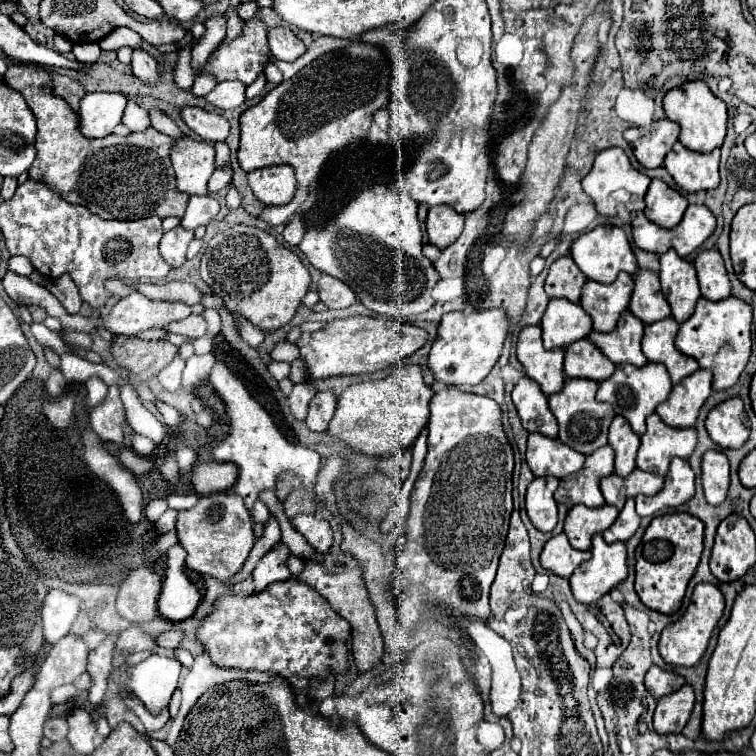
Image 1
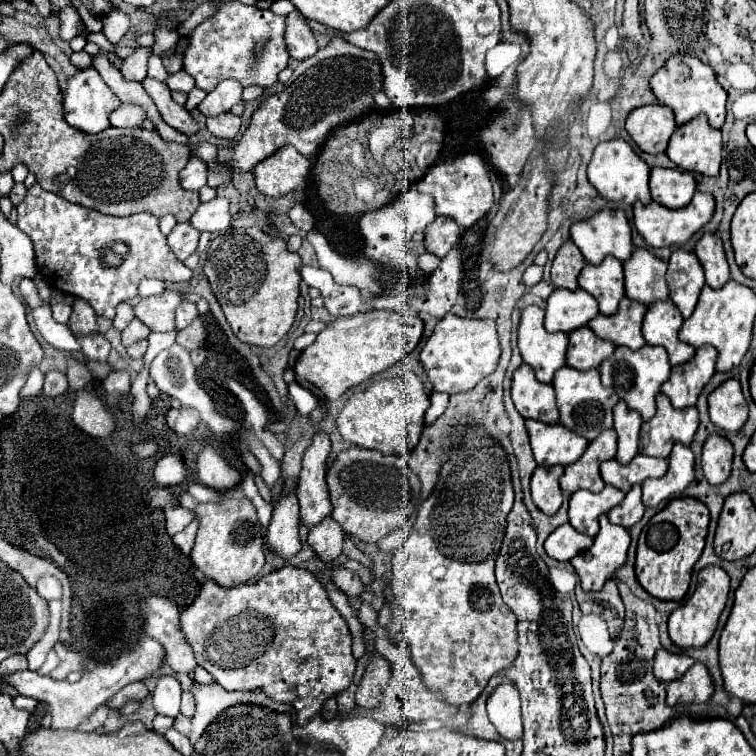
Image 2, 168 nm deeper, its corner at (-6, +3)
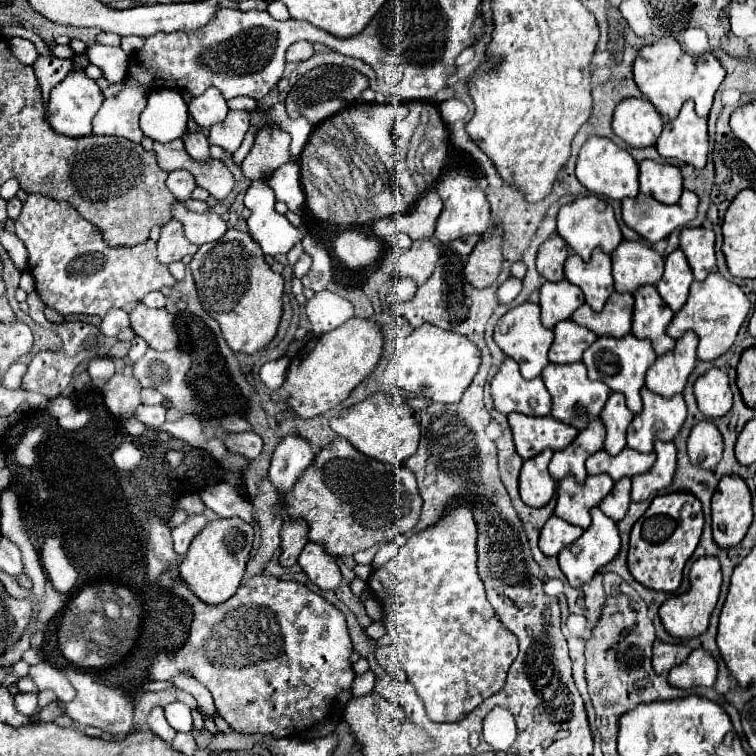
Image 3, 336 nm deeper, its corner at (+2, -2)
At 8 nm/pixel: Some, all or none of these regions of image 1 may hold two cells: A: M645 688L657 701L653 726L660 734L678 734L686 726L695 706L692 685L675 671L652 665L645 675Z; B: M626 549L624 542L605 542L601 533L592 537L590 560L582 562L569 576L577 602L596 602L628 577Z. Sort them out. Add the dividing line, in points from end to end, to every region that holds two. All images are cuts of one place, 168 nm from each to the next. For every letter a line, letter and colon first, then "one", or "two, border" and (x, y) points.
A: two, border (685, 683), (671, 693), (666, 693), (656, 700)
B: one

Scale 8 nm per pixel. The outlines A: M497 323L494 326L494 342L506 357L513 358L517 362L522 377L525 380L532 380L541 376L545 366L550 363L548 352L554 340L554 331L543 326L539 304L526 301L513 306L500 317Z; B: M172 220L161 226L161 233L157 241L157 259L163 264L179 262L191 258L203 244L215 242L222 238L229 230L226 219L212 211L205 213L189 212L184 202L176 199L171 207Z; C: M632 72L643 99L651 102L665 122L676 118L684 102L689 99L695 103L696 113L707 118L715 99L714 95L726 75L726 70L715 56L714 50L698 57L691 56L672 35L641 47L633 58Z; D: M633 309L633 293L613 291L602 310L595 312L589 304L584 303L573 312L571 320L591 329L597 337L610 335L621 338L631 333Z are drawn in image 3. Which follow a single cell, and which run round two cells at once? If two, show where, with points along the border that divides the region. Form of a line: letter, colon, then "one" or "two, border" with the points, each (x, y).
A: one
B: two, border (173, 219), (175, 218), (182, 225), (184, 234), (199, 246)
C: one
D: one

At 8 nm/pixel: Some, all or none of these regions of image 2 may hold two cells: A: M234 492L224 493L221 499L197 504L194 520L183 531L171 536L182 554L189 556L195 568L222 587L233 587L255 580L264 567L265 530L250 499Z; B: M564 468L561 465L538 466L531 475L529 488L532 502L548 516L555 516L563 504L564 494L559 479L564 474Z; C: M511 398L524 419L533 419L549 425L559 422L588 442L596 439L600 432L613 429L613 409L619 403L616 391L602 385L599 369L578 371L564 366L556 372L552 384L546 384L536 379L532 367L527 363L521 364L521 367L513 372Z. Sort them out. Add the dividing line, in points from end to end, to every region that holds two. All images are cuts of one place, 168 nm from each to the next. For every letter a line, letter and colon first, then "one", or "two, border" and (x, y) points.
A: two, border (194, 519), (198, 521), (198, 527), (189, 556)
B: one
C: two, border (552, 384), (555, 403), (559, 422)

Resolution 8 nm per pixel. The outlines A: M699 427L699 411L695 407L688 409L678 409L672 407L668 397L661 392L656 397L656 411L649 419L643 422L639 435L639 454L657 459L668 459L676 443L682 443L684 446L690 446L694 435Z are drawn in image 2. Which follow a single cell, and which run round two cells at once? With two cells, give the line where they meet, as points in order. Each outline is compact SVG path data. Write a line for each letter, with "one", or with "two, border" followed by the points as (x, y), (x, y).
A: one

